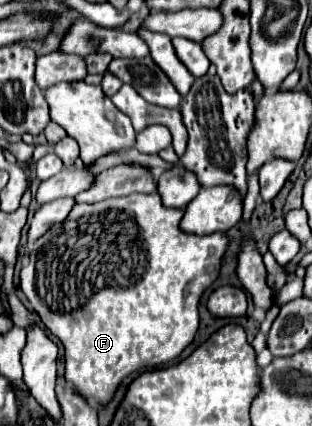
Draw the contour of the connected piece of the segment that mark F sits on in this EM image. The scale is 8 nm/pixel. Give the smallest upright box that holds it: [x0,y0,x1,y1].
[20,193,228,407]

